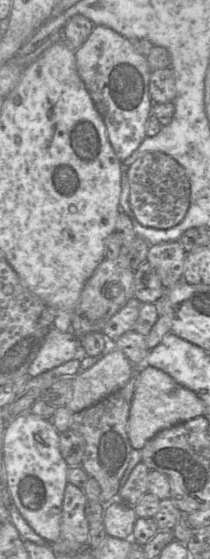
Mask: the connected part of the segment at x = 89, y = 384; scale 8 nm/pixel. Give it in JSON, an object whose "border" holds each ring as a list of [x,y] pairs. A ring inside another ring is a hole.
{"border":[[[115,349],[104,355],[91,368],[78,372],[73,379],[73,396],[65,406],[72,413],[89,408],[123,388],[134,374],[134,366],[122,351]]]}

